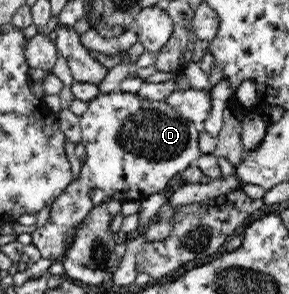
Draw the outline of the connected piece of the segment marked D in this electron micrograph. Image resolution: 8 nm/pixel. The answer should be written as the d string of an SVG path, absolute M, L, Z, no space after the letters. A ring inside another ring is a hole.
M115 91L94 97L87 104L87 111L79 117L82 128L81 143L86 150L86 160L81 165L80 175L73 179L50 205L50 217L46 223L31 233L31 243L40 250L42 258L58 259L58 255L64 251L66 233L86 218L88 210L94 206L89 197L94 188L101 189L120 203L142 200L165 190L173 175L182 173L190 165L195 165L203 154L199 148L200 126L182 117L176 109L164 101L150 101L137 94Z

